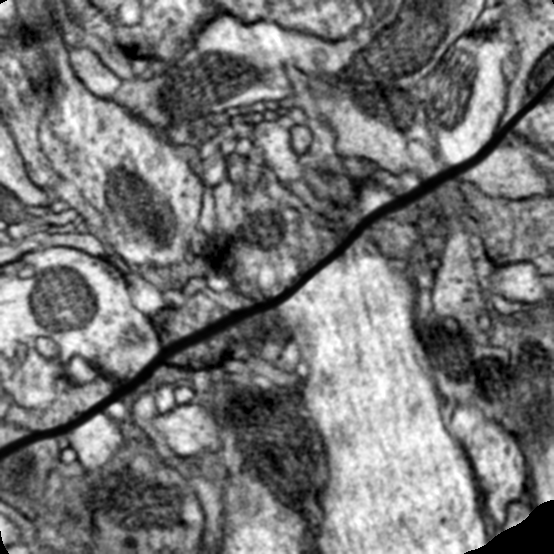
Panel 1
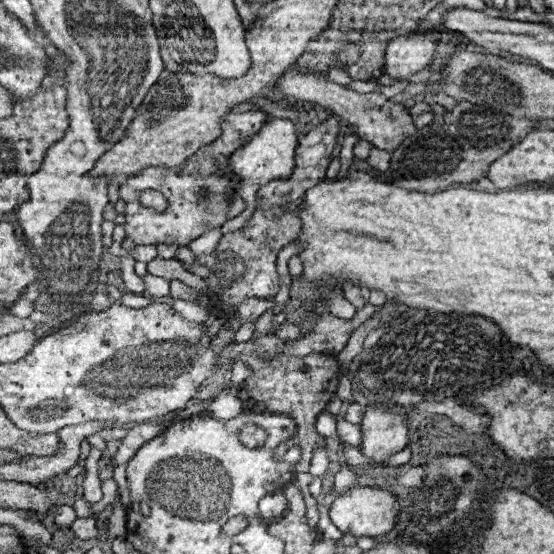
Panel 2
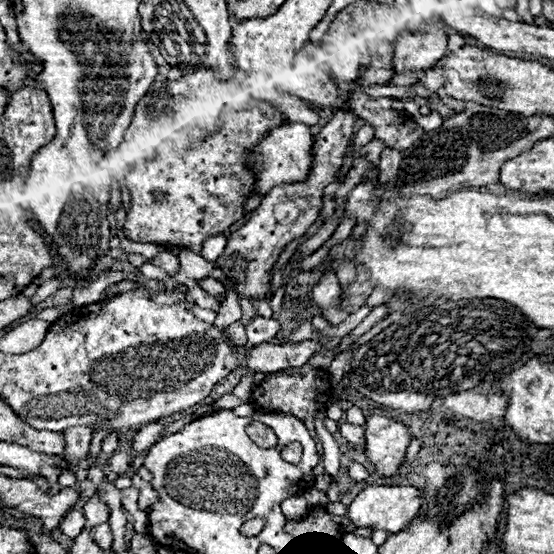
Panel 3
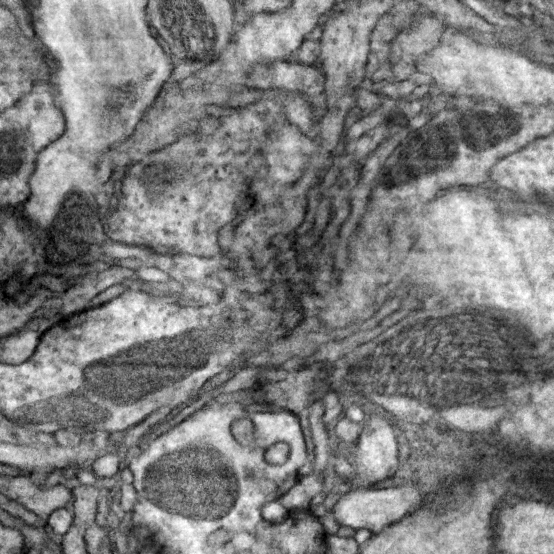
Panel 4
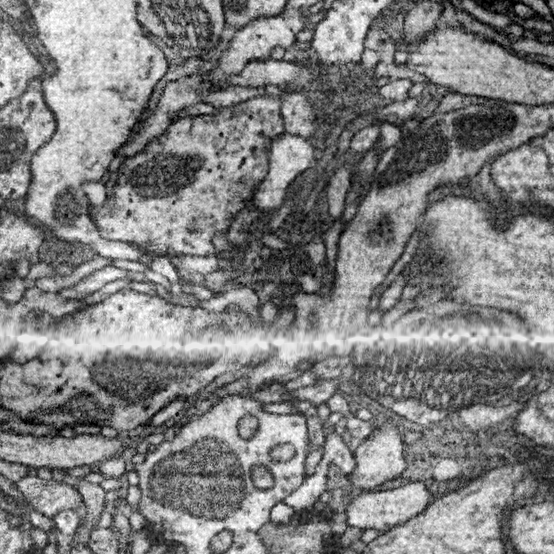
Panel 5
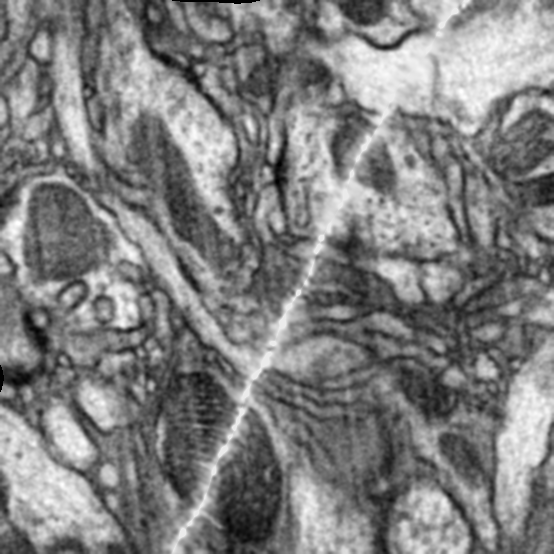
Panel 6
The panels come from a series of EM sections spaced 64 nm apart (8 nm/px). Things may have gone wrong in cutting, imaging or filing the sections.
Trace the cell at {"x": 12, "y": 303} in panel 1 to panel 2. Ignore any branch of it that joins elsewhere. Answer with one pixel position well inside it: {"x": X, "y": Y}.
{"x": 198, "y": 475}

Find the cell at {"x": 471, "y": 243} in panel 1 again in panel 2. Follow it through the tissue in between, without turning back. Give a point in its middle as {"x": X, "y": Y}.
{"x": 361, "y": 87}

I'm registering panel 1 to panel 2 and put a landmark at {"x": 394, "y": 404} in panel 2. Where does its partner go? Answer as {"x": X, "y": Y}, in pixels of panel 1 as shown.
{"x": 213, "y": 429}

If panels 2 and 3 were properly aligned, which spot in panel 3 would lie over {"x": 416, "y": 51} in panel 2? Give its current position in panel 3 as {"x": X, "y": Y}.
{"x": 424, "y": 55}

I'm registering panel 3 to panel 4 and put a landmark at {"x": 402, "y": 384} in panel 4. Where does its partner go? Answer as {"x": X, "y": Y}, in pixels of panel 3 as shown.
{"x": 400, "y": 381}

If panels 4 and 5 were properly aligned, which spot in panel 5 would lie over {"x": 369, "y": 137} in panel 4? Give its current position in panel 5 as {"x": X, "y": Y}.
{"x": 362, "y": 137}

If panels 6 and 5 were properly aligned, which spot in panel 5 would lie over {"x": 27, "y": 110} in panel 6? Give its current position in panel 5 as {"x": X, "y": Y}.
{"x": 73, "y": 492}

